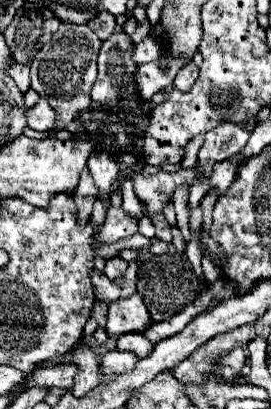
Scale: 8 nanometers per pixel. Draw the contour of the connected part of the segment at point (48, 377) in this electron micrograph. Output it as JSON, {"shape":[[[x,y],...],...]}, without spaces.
{"shape":[[[67,363],[67,365],[51,365],[39,369],[33,379],[29,381],[29,387],[63,387],[71,389],[73,387],[73,377],[77,373],[77,365]]]}

